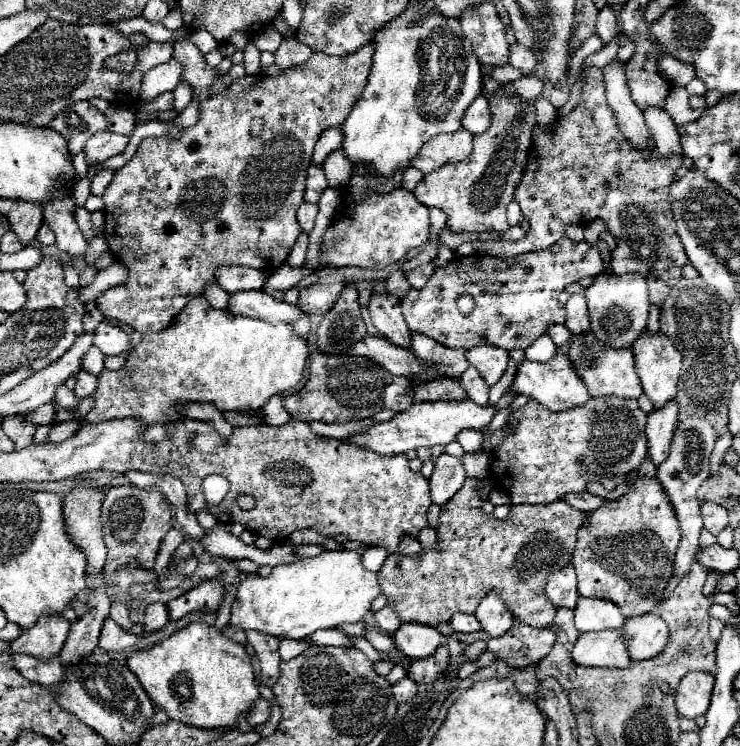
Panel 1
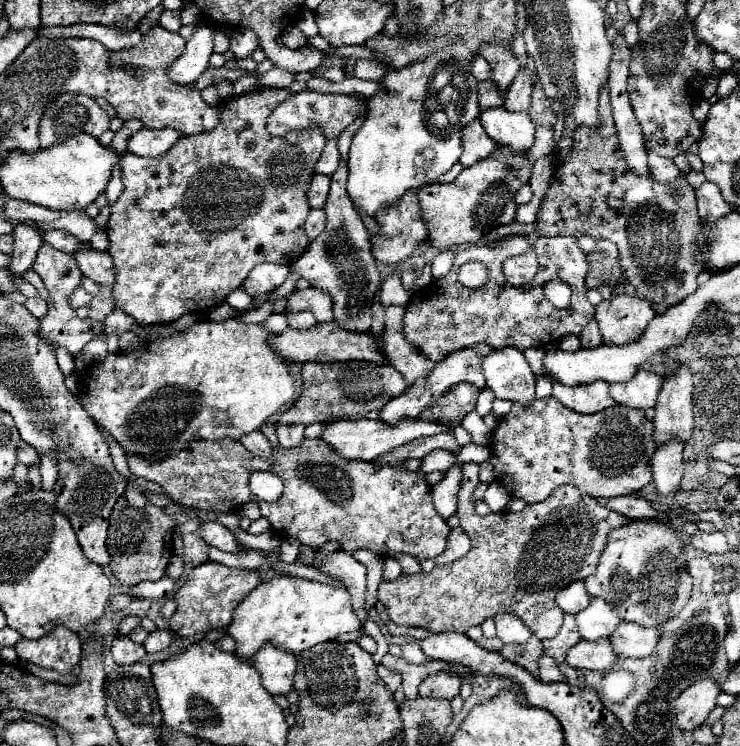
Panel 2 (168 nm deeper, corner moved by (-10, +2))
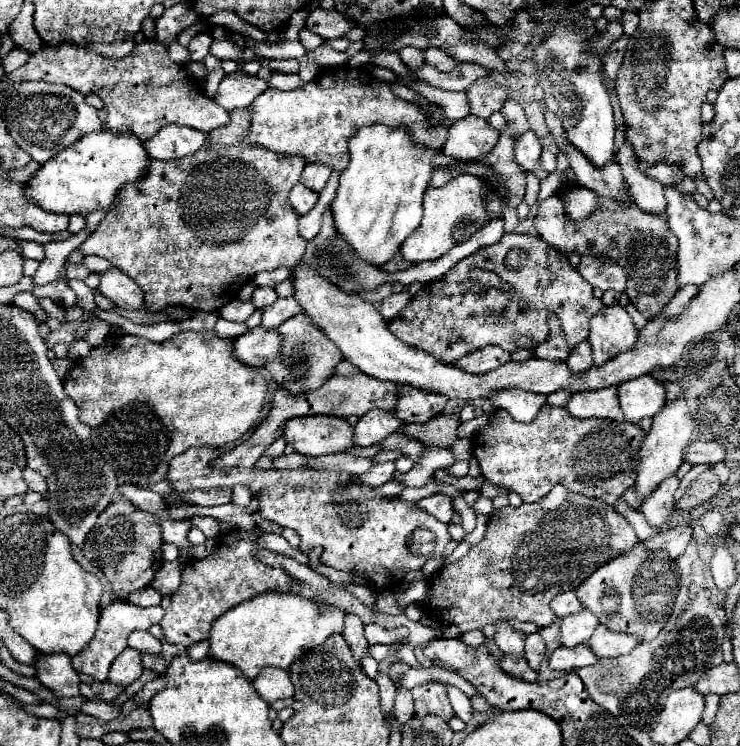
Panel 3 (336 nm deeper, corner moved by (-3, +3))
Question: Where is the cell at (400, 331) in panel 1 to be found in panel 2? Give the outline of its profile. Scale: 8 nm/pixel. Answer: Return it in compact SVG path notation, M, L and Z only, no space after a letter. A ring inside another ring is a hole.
M388 306L386 308L386 326L384 326L384 344L386 344L386 364L396 368L404 380L406 386L414 386L416 380L424 380L432 370L434 364L430 364L424 356L418 356L410 344L406 344L402 336L402 316L404 316L402 306Z

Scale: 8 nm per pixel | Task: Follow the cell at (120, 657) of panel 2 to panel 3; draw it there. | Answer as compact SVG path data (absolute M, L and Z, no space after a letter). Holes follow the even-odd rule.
M127 647L123 649L117 659L113 661L111 669L109 669L109 679L115 683L115 685L121 685L121 687L127 687L131 685L135 679L139 679L143 673L143 663L141 663L141 653Z

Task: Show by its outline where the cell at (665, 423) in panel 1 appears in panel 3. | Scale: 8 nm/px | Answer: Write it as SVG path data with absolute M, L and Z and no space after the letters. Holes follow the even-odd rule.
M671 475L671 479L665 479L655 491L651 491L651 495L643 501L641 511L645 515L645 519L649 521L651 527L661 529L667 515L671 515L671 511L675 509L675 501L673 501L673 493L679 487L679 477Z

